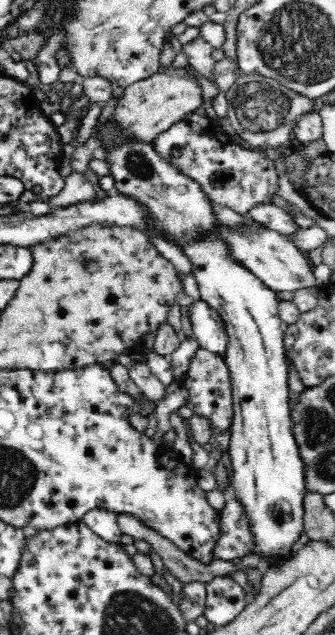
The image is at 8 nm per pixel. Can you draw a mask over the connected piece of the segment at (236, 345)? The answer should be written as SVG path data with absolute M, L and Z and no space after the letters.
M112 115L111 119L103 121L103 125L96 125L93 128L91 133L97 135L100 144L100 153L99 156L107 163L110 177L114 182L114 191L119 195L123 195L129 200L133 200L139 209L142 210L142 215L150 222L150 227L154 232L161 234L169 244L177 246L177 250L181 250L181 254L189 260L189 274L195 277L197 282L197 287L199 288L199 293L201 294L201 300L206 301L215 311L218 311L218 314L225 324L225 334L227 334L227 345L224 353L224 360L227 366L227 369L230 373L230 386L231 386L231 395L232 402L234 405L234 415L232 419L232 425L230 426L230 446L228 448L228 453L232 459L232 477L231 484L234 486L236 491L236 496L241 500L241 503L244 503L246 511L252 519L252 526L254 529L254 534L256 535L257 540L257 549L258 553L265 555L274 556L274 562L277 563L279 560L283 559L285 556L289 556L292 553L291 547L293 545L298 545L298 538L300 534L304 531L303 525L303 495L305 495L306 487L306 475L304 468L304 461L302 460L296 437L294 436L294 429L292 424L292 408L289 400L289 365L287 365L287 354L286 349L284 348L284 335L286 324L281 319L280 316L280 303L281 300L277 300L277 293L273 290L269 290L269 287L265 286L259 277L257 277L248 267L245 267L245 264L240 262L240 259L233 255L232 247L228 244L228 241L224 239L222 232L224 230L221 220L217 218L217 205L214 201L209 198L209 193L205 192L205 188L201 186L201 183L197 180L185 175L185 172L181 172L181 168L177 168L175 164L169 162L167 158L161 155L161 152L157 152L157 146L154 142L145 142L142 139L137 139L136 137L130 137L130 133L122 127L122 123Z

